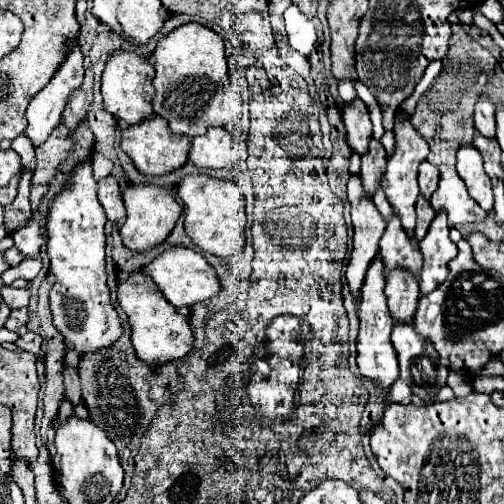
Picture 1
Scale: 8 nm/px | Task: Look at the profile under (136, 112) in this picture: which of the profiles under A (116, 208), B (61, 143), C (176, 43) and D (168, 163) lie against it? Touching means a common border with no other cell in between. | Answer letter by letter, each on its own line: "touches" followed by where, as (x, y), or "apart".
A: apart
B: apart
C: touches (152, 85)
D: touches (138, 122)

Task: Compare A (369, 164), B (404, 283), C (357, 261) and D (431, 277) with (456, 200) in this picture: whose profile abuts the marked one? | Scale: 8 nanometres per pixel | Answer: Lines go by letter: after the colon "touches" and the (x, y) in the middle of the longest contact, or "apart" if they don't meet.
A: apart
B: apart
C: apart
D: touches (446, 215)

